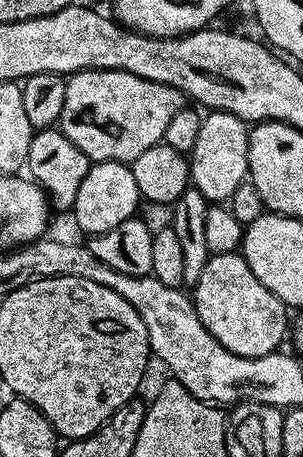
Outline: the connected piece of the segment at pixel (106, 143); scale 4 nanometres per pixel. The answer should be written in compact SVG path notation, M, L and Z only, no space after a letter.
M83 69L81 73L73 73L67 78L66 99L62 102L62 115L58 122L61 133L87 155L89 162L123 161L130 163L142 155L142 151L150 151L150 147L161 144L166 135L166 126L170 119L178 115L178 111L186 108L186 98L182 91L170 87L166 83L154 83L150 79L142 79L138 75L130 75L126 71L113 69Z

